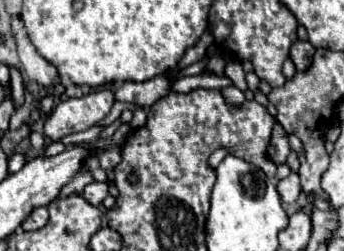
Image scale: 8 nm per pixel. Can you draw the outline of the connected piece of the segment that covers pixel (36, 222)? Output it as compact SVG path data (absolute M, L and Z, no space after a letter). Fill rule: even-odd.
M37 207L31 211L31 215L23 221L23 231L37 231L41 227L45 227L49 215L47 215L47 207Z

